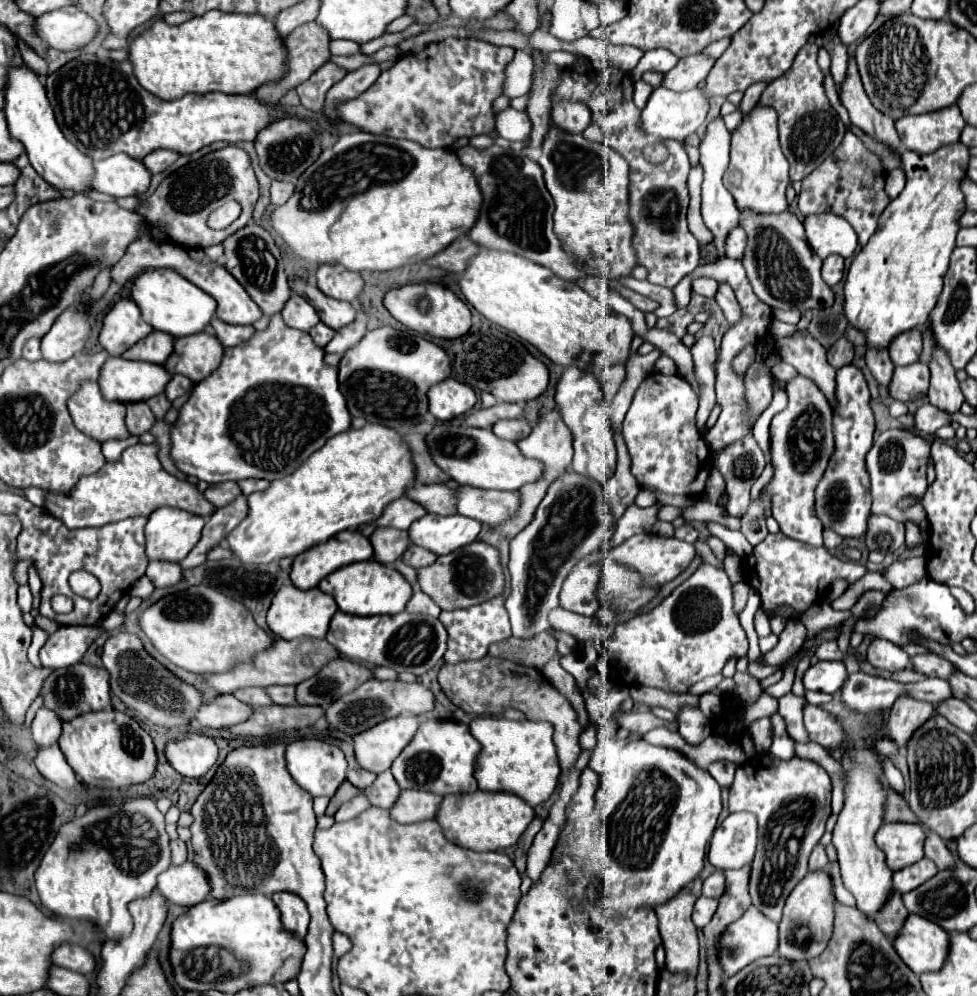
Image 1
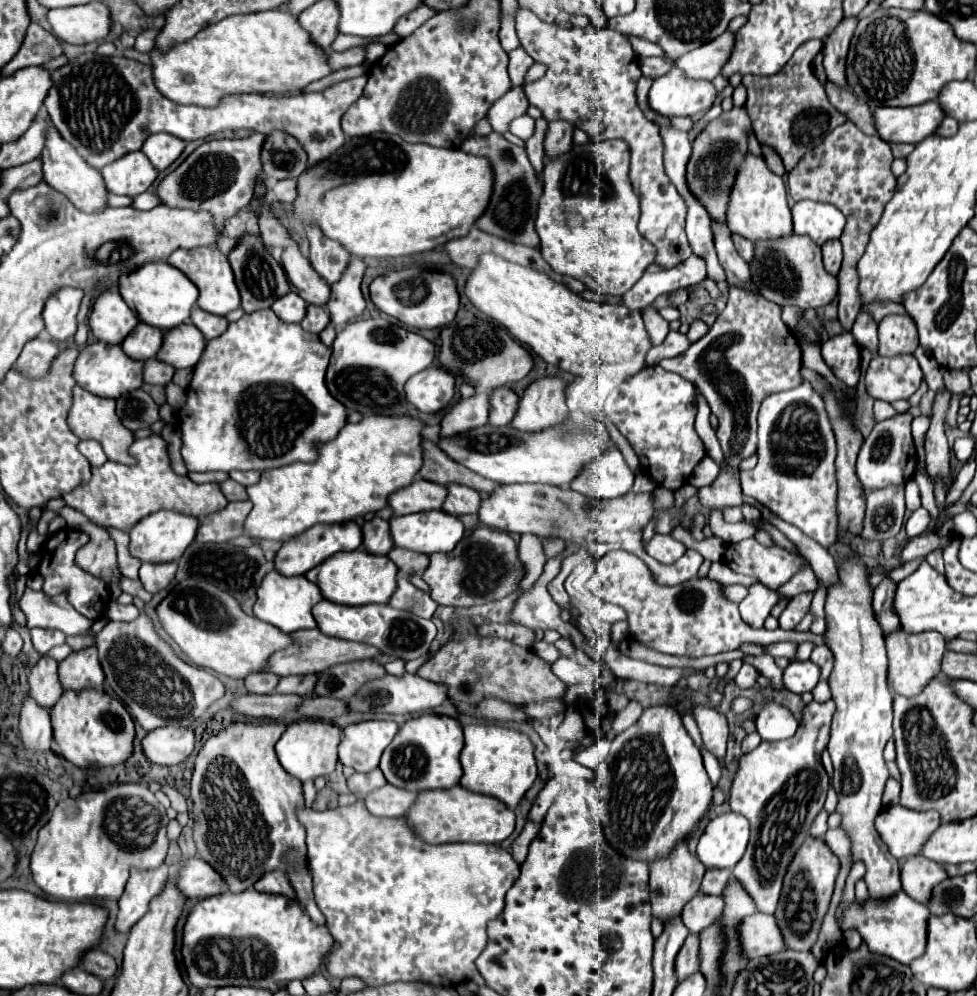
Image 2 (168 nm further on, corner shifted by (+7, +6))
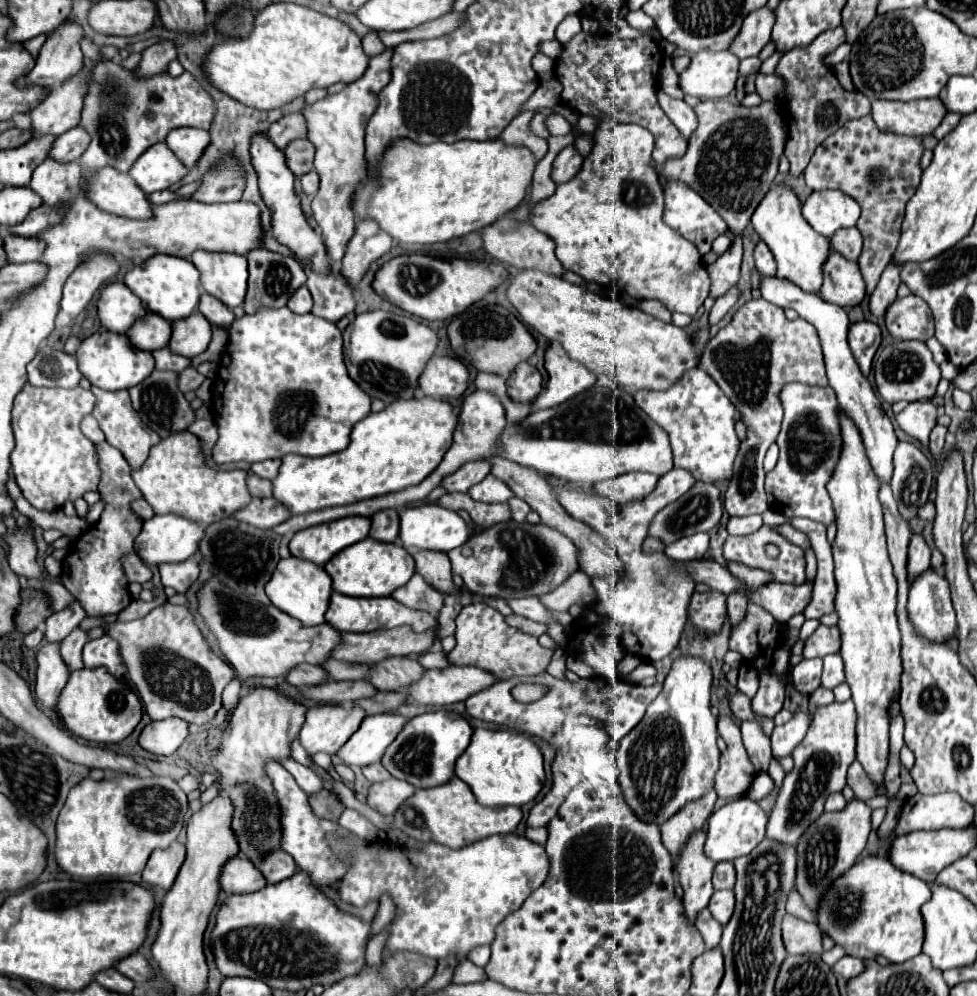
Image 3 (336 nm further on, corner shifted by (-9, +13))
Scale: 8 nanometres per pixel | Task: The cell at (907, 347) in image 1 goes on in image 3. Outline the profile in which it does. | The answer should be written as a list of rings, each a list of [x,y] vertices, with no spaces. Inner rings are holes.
[[[916,295],[896,299],[886,311],[886,329],[898,341],[928,341],[934,337],[934,317],[930,307]]]

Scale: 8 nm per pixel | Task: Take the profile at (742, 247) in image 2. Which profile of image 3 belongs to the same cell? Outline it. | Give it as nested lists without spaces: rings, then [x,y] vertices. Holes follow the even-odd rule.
[[[758,241],[758,243],[756,243],[754,259],[756,259],[756,269],[758,269],[762,275],[776,275],[774,255],[772,255],[772,251],[768,251],[768,245],[766,245],[764,241]]]

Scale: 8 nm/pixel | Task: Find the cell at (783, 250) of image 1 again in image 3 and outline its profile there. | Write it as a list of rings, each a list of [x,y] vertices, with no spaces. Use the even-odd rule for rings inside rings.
[[[830,249],[822,271],[824,271],[824,283],[818,295],[824,301],[840,307],[848,307],[848,305],[854,307],[864,299],[866,291],[858,263],[848,261],[838,251]]]

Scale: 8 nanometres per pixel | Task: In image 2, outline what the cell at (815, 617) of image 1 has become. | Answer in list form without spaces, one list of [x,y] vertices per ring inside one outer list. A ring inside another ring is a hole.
[[[754,584],[748,588],[748,596],[744,602],[740,602],[740,616],[750,628],[760,628],[764,624],[764,618],[770,614],[772,606],[780,600],[780,594],[762,586]]]

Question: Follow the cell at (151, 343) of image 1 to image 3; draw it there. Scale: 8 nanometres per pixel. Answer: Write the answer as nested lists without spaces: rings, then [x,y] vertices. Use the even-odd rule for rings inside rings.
[[[148,313],[128,329],[128,339],[142,351],[158,351],[170,343],[172,323],[156,313]]]

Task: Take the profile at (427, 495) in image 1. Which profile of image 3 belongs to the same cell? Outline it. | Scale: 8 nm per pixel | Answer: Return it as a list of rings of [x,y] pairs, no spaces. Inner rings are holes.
[[[488,475],[484,481],[480,481],[478,485],[474,485],[468,495],[474,501],[484,501],[484,503],[504,503],[510,497],[514,497],[514,493],[510,491],[508,485],[504,485],[500,479],[496,479],[494,475]]]

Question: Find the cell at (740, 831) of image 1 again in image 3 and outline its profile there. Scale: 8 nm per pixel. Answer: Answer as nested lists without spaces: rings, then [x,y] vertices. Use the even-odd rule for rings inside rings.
[[[740,797],[732,803],[726,803],[724,807],[720,807],[710,815],[704,853],[714,863],[732,861],[736,857],[748,855],[764,839],[764,831],[766,831],[766,813],[762,811],[762,807],[748,797]]]

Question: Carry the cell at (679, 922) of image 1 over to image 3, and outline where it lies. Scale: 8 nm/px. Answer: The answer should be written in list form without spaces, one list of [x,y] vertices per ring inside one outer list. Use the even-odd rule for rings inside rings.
[[[716,791],[708,793],[706,797],[702,797],[696,803],[686,805],[672,819],[668,819],[664,823],[664,827],[660,829],[662,831],[662,843],[670,851],[674,867],[676,867],[676,859],[680,857],[684,843],[688,843],[692,833],[700,831],[706,825],[708,817],[714,811],[714,803],[716,803]]]

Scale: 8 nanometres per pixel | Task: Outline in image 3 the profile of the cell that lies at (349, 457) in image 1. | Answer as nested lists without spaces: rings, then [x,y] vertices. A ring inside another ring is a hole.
[[[430,397],[424,399],[398,399],[396,403],[388,405],[380,413],[370,413],[362,421],[358,421],[350,433],[350,445],[332,455],[324,457],[302,457],[302,455],[286,455],[282,457],[282,465],[278,471],[278,477],[272,481],[272,497],[276,497],[278,503],[290,509],[292,515],[312,513],[326,507],[338,507],[338,505],[350,505],[364,499],[380,497],[386,493],[396,493],[402,489],[408,489],[412,485],[422,483],[442,461],[446,455],[452,433],[456,427],[456,415],[452,413],[450,403],[436,401]]]

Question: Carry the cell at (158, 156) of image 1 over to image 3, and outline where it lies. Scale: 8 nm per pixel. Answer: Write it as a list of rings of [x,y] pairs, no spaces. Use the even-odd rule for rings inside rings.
[[[180,127],[172,129],[168,133],[166,145],[172,149],[172,153],[188,167],[192,169],[196,161],[200,159],[202,151],[210,143],[210,135],[204,129],[194,129],[194,127]]]

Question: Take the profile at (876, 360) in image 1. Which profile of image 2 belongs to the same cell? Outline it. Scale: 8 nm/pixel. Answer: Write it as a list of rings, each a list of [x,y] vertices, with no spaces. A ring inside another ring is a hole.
[[[860,310],[858,318],[854,320],[852,334],[854,334],[854,338],[856,338],[856,342],[858,342],[860,346],[866,346],[872,354],[876,354],[876,350],[878,350],[876,322],[874,322],[874,318],[872,318],[866,310]]]

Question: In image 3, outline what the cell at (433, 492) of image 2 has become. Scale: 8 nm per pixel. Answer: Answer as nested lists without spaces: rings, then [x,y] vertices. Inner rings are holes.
[[[468,461],[460,465],[452,475],[444,477],[440,481],[440,487],[444,487],[446,493],[466,493],[490,473],[488,467],[490,465],[486,461]]]

